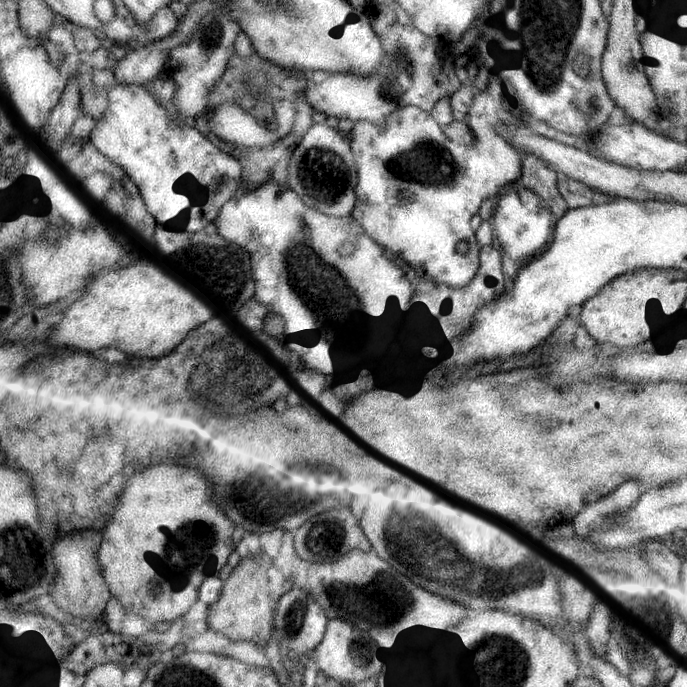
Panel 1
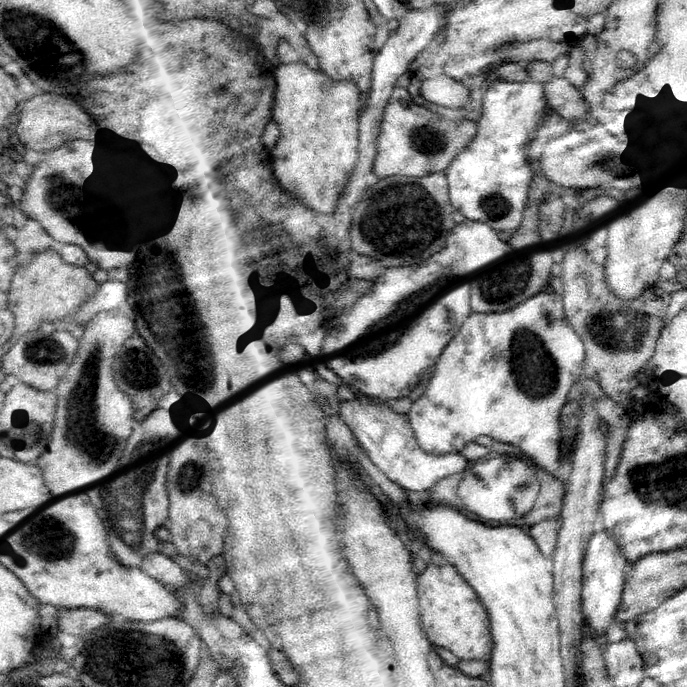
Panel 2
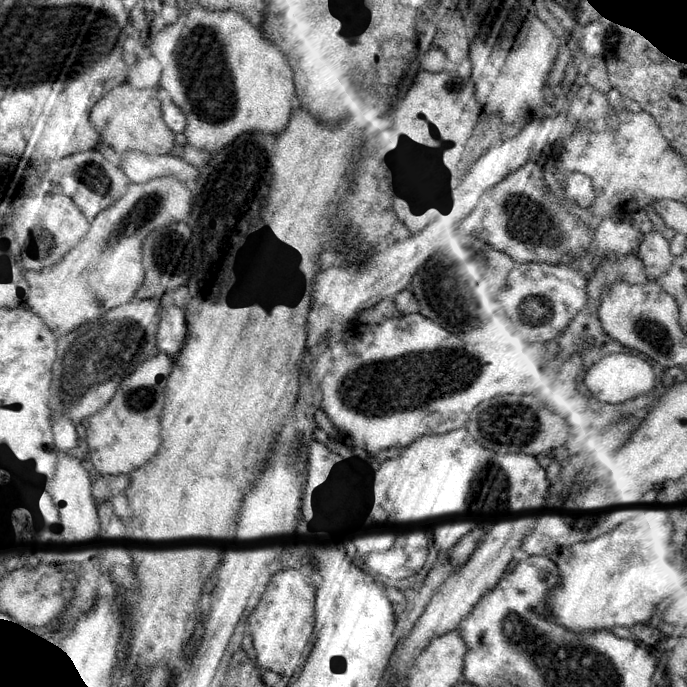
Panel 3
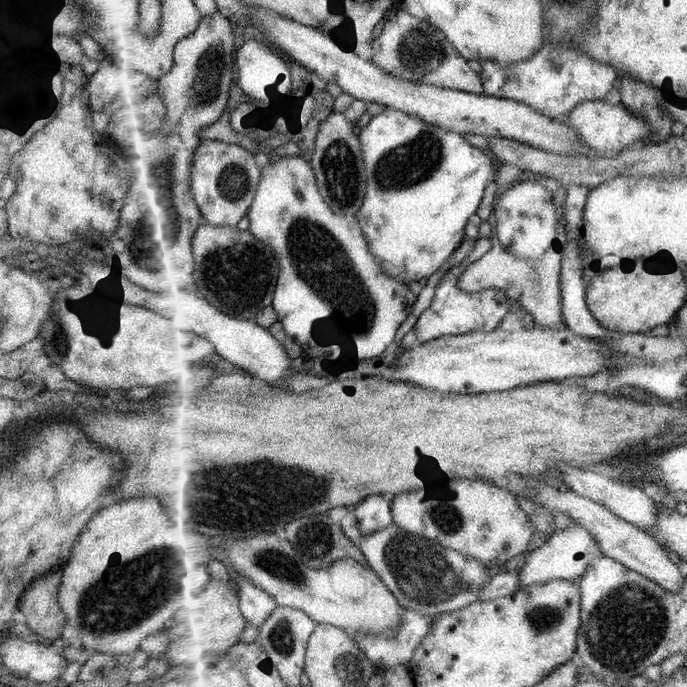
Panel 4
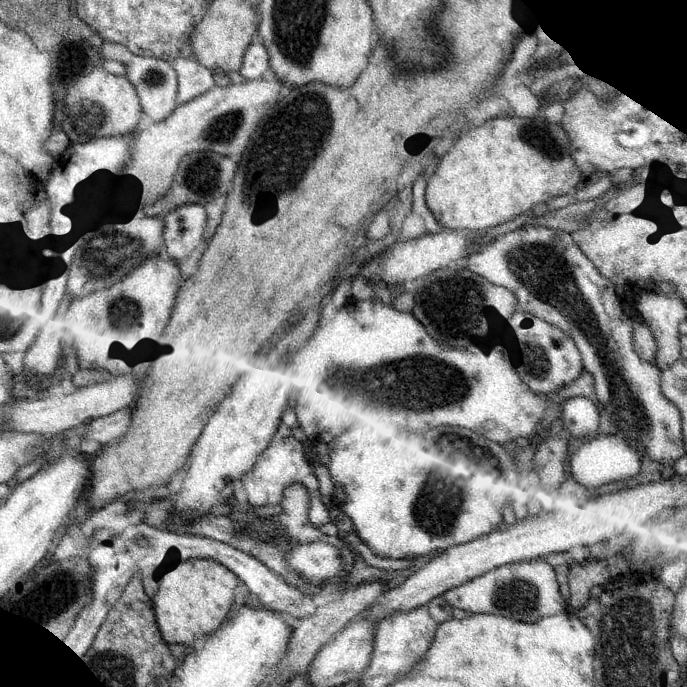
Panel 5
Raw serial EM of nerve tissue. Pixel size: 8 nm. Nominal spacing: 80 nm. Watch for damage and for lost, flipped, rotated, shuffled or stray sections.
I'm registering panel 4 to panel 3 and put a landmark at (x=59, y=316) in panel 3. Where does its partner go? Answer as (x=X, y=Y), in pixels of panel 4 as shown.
(x=403, y=622)

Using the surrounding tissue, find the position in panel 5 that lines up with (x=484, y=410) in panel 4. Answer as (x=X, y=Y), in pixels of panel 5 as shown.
(x=186, y=421)

